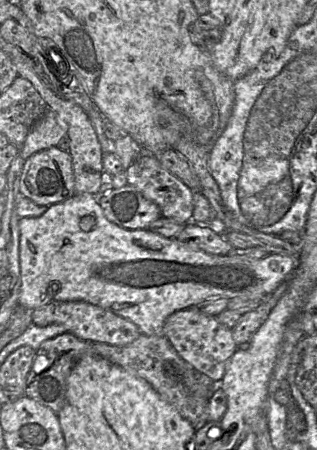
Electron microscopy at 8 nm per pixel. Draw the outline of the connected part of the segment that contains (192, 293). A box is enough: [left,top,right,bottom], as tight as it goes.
[18,193,297,336]

